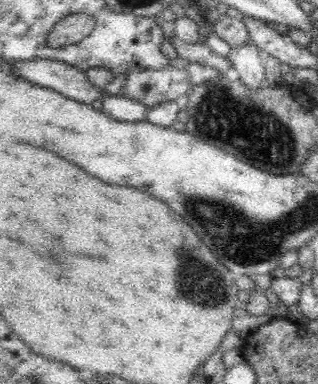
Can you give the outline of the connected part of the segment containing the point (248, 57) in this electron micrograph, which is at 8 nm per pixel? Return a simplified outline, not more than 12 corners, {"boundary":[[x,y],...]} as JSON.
{"boundary":[[252,41],[227,58],[248,90],[266,84],[264,63]]}

